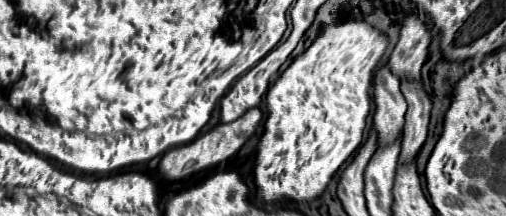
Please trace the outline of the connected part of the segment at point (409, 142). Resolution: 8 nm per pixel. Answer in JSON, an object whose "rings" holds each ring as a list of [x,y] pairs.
{"rings":[[[399,79],[399,89],[407,101],[407,113],[405,113],[405,129],[403,129],[403,159],[413,159],[427,137],[427,125],[429,125],[429,111],[431,101],[427,93],[423,91],[419,81],[413,79]]]}

